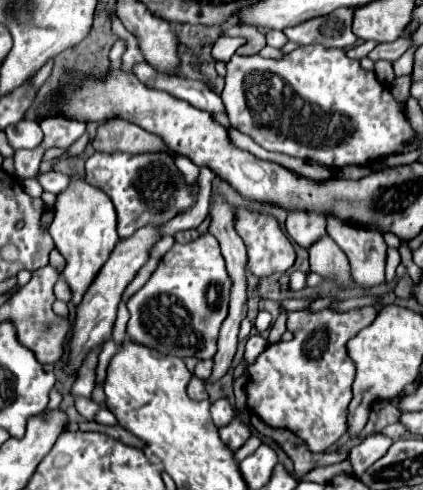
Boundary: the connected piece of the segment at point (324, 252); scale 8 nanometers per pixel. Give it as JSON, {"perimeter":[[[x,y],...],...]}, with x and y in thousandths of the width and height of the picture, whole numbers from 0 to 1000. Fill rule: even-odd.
{"perimeter":[[[775,482],[761,486],[761,494],[747,494],[742,502],[733,502],[728,514],[733,514],[733,551],[742,559],[775,567],[809,588],[832,584],[823,527],[785,486]]]}

